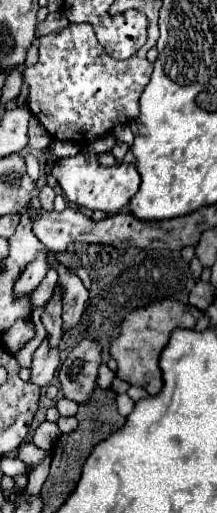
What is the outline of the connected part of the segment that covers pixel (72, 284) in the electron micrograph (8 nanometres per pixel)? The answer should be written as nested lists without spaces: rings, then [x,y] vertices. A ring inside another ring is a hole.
[[[51,262],[51,268],[57,270],[59,282],[65,286],[65,294],[63,294],[63,332],[67,332],[81,320],[83,310],[87,306],[89,292],[85,290],[79,276],[75,272],[71,272],[69,268],[65,268],[61,264],[55,266],[53,262]]]

